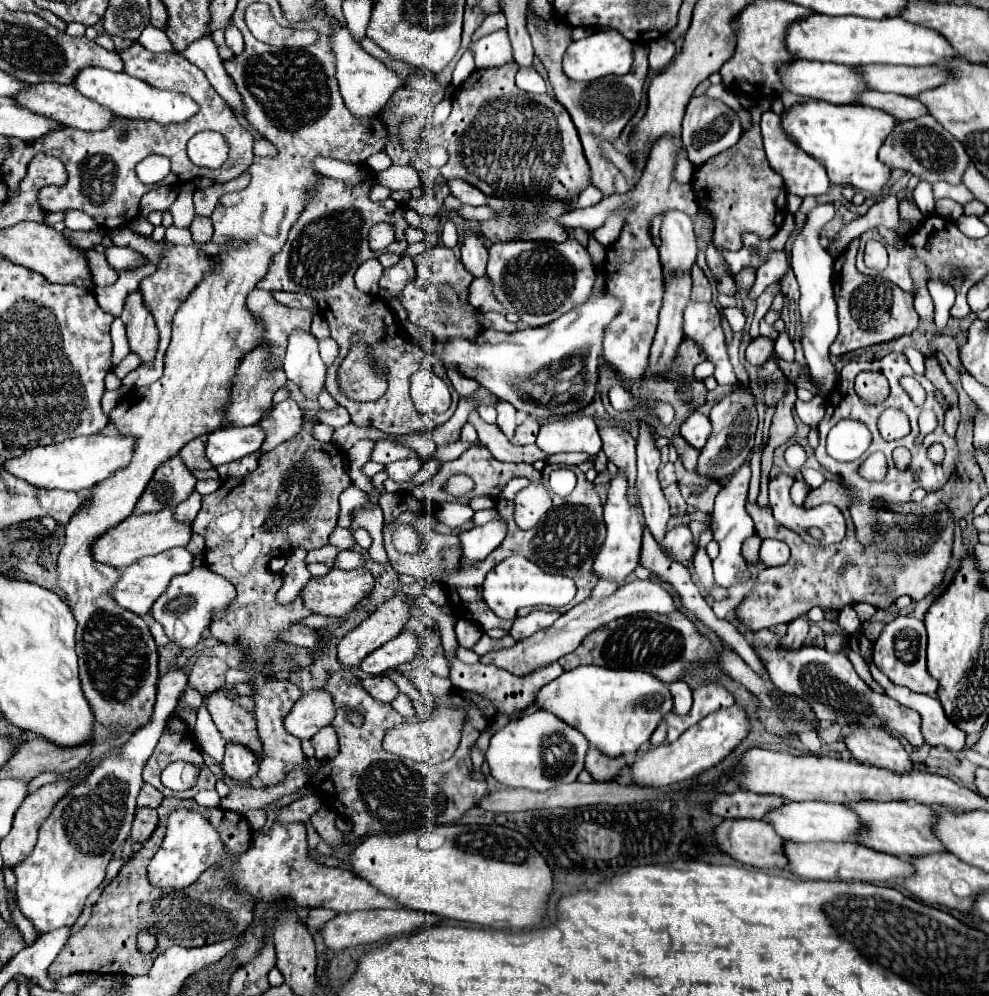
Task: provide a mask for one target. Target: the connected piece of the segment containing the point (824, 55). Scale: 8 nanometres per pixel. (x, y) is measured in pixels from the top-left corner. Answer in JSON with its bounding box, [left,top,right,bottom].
[785,14,955,66]

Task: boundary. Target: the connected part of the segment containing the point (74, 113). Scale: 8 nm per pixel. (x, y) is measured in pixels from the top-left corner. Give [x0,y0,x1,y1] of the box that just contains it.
[13,82,117,130]

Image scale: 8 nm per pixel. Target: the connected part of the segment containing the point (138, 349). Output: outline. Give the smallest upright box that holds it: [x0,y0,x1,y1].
[121,290,159,364]

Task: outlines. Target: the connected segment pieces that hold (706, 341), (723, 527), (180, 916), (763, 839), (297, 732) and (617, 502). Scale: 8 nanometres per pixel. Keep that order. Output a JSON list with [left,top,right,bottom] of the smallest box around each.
[[683,300,743,390],[711,464,755,588],[47,798,253,980],[713,820,785,868],[285,688,335,740],[593,472,643,582]]

